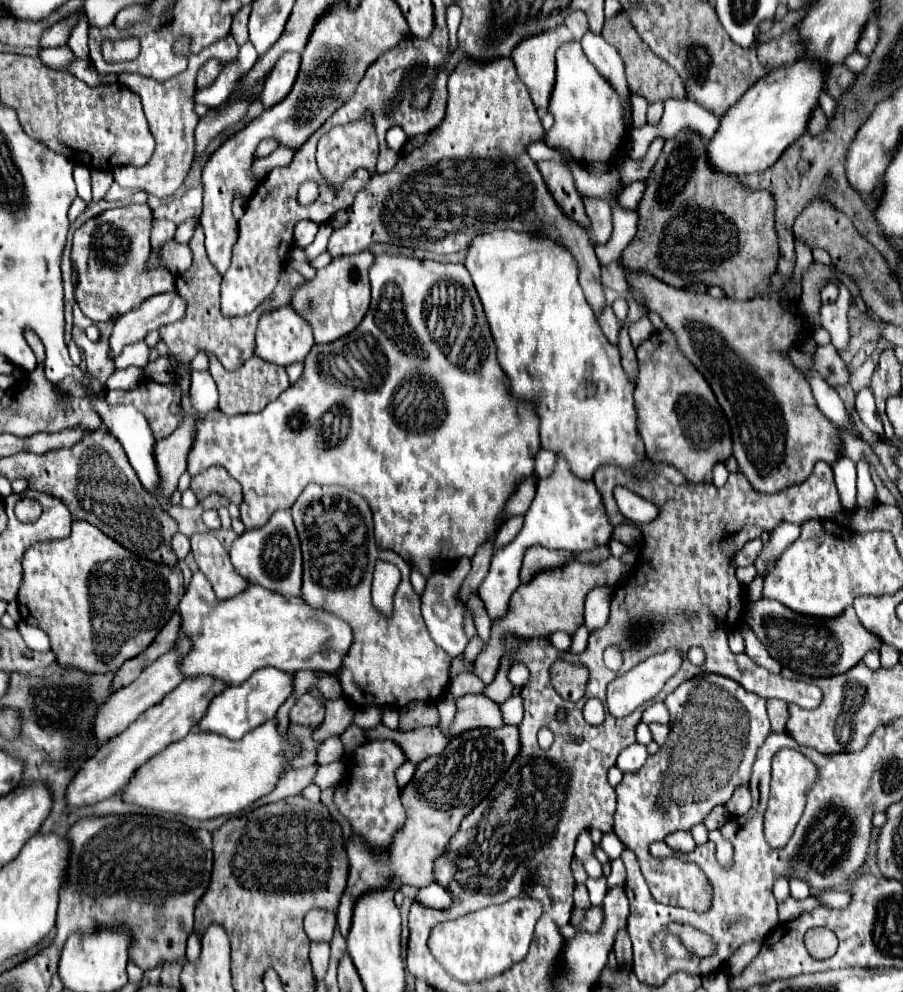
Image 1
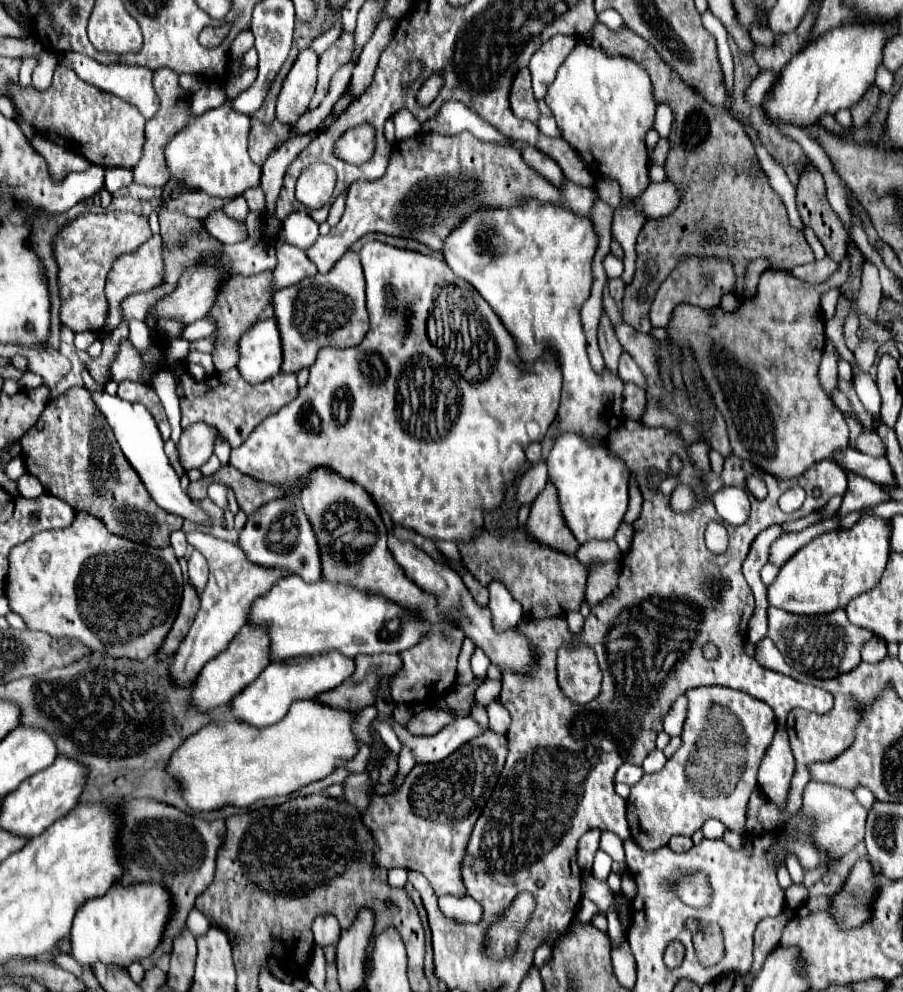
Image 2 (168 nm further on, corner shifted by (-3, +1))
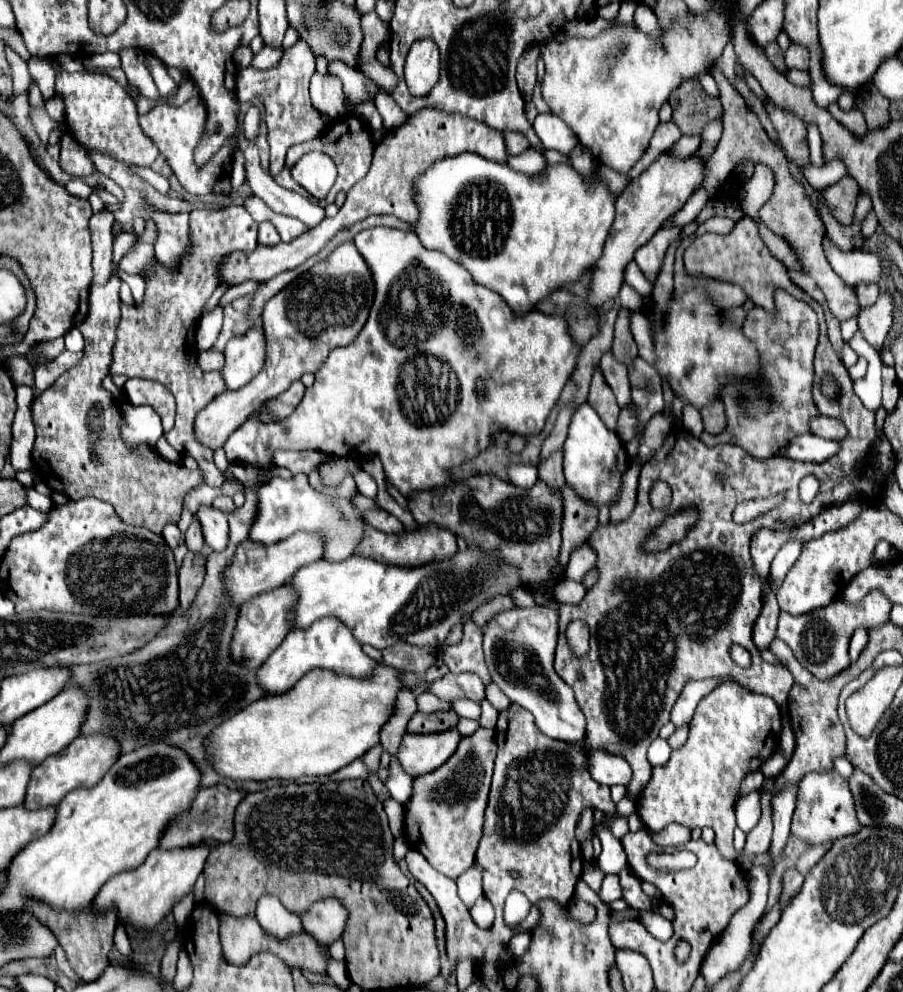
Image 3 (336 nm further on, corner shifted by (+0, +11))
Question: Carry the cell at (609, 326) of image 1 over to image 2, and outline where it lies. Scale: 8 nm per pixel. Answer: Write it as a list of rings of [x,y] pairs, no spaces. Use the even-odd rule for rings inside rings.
[[[622,350],[622,356],[620,356],[620,366],[618,366],[618,374],[624,382],[634,382],[638,386],[642,386],[646,390],[646,380],[644,380],[644,374],[640,372],[640,368],[636,366],[636,362],[632,360],[632,356],[628,356],[626,350]]]

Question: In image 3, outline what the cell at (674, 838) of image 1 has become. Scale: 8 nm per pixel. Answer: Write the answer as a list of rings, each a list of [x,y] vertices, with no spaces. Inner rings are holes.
[[[669,824],[669,826],[665,826],[659,832],[647,830],[647,834],[653,838],[653,842],[657,846],[663,846],[663,848],[665,846],[681,846],[681,844],[691,840],[691,830],[681,826],[681,824]]]

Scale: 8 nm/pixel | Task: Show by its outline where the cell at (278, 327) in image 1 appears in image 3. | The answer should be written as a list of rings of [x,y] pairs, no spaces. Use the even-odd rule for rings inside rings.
[[[259,326],[247,330],[243,336],[229,340],[225,348],[225,366],[221,370],[225,388],[229,392],[251,382],[265,364],[265,336]]]

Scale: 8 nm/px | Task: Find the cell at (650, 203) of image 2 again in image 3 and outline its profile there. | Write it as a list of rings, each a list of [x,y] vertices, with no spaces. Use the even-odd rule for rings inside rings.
[[[721,118],[711,120],[711,122],[705,126],[703,134],[701,134],[701,136],[703,136],[703,144],[701,144],[701,148],[699,148],[697,152],[701,152],[701,156],[711,156],[713,150],[715,150],[715,146],[717,146],[717,142],[719,142],[719,138],[721,138],[721,132],[723,132]]]

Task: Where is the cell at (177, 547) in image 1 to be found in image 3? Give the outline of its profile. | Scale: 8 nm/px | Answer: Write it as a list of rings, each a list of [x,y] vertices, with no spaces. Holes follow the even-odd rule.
[[[169,524],[169,526],[165,526],[161,536],[163,536],[165,542],[169,544],[169,548],[177,548],[177,544],[181,542],[181,532],[179,532],[177,524]]]

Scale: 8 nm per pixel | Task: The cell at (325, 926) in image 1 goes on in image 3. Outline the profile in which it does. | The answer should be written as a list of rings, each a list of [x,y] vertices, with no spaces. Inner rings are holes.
[[[325,898],[309,906],[301,914],[301,924],[307,934],[311,934],[315,940],[319,940],[325,946],[331,946],[335,940],[339,940],[345,932],[347,922],[347,910],[341,906],[335,898]]]

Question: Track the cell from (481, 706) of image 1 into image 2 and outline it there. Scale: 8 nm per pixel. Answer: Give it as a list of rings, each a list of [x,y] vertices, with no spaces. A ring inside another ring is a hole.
[[[468,714],[468,716],[456,716],[452,724],[444,726],[438,734],[434,736],[412,736],[400,726],[394,716],[391,716],[390,724],[394,732],[398,734],[400,742],[412,748],[416,762],[420,764],[430,764],[430,762],[440,762],[448,754],[452,754],[456,748],[460,748],[464,742],[472,740],[474,736],[480,736],[484,728]]]

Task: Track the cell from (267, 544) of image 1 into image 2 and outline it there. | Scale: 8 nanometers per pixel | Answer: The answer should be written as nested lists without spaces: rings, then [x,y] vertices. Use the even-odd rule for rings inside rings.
[[[278,498],[260,506],[256,514],[248,516],[244,530],[240,530],[238,546],[252,564],[288,570],[290,574],[300,576],[304,582],[320,580],[320,554],[316,550],[316,536],[312,534],[312,526],[308,526],[308,518],[304,510],[300,510],[298,502]]]

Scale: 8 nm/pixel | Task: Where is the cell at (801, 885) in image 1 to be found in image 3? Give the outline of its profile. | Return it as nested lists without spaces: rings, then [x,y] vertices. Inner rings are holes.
[[[751,792],[751,794],[743,796],[743,800],[735,808],[735,814],[737,814],[737,826],[745,834],[749,834],[755,828],[755,824],[759,822],[759,816],[761,816],[759,792]]]

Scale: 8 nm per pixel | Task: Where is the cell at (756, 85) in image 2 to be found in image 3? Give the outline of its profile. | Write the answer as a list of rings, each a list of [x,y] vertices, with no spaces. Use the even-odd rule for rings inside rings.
[[[789,70],[787,72],[787,78],[793,82],[793,84],[799,84],[799,86],[811,86],[811,76],[809,72],[801,72],[801,70]]]

